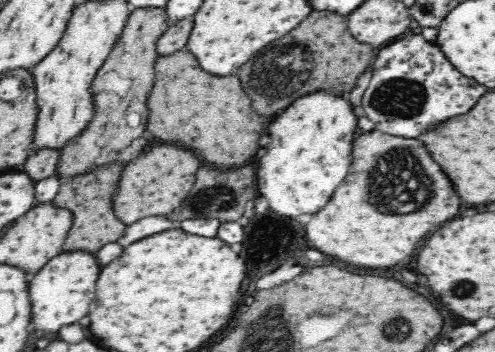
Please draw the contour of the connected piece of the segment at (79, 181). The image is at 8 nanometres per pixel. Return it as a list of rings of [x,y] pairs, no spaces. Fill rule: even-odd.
[[[121,161],[104,163],[82,175],[64,176],[60,189],[53,199],[58,207],[68,209],[74,214],[73,224],[65,237],[63,251],[85,249],[96,253],[110,241],[118,241],[126,229],[126,224],[116,217],[113,208],[113,195],[117,190],[122,170],[125,168]]]

